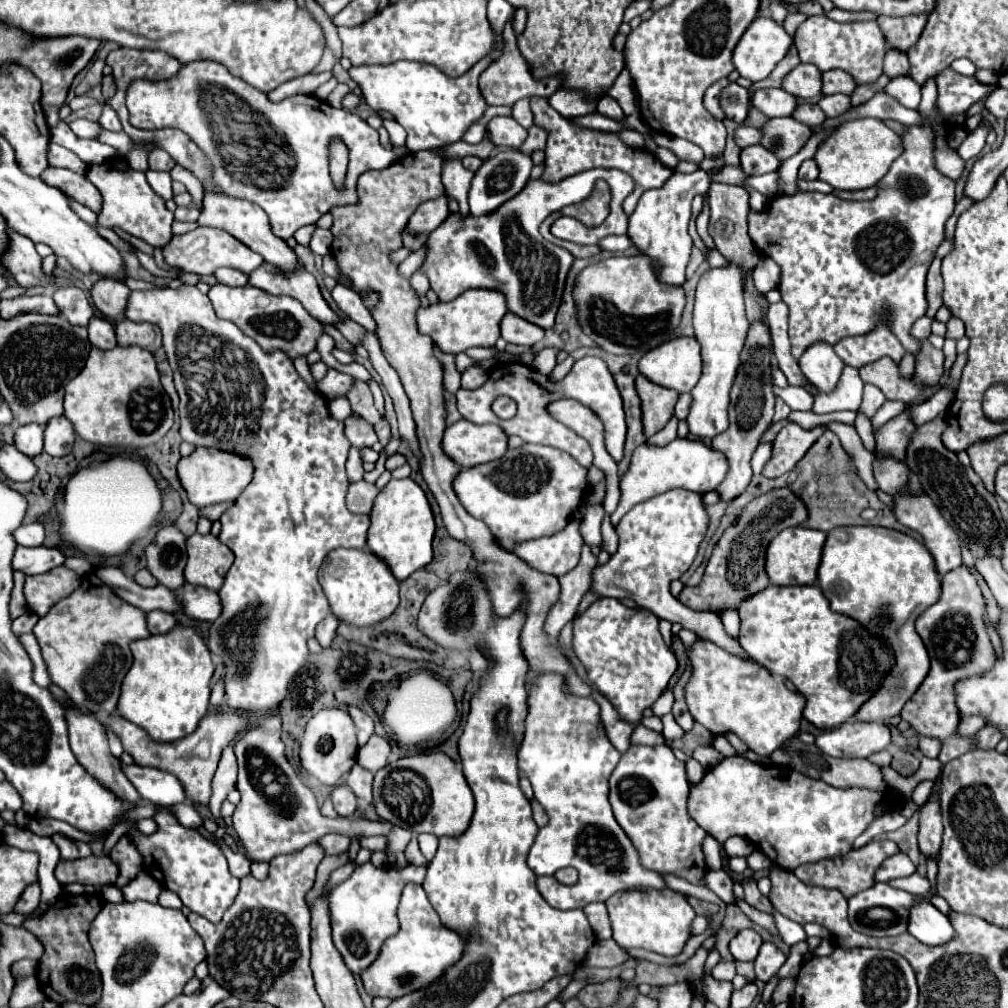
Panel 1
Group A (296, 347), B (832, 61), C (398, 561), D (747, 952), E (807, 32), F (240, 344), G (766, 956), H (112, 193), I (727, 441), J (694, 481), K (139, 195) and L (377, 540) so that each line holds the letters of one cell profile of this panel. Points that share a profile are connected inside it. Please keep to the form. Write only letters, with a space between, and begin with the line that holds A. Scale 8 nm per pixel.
A
B E
C L
D
F
G
H K
I
J

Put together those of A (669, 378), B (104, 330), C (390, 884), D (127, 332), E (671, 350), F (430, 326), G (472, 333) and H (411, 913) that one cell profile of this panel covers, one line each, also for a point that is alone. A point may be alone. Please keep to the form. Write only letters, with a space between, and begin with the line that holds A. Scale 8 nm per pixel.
A E
B
C
D
F G
H

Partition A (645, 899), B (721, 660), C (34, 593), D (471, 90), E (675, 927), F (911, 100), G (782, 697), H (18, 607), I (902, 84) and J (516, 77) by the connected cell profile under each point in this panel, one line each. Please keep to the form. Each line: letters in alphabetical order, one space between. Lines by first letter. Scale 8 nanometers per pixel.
A E
B G
C
D
F I
H
J

